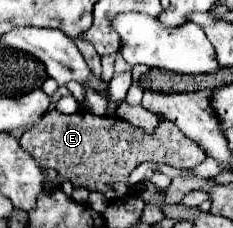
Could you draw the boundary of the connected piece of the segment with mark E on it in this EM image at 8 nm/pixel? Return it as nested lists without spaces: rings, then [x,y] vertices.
[[[52,110],[44,114],[36,126],[28,128],[22,134],[20,144],[42,166],[44,174],[48,170],[56,170],[56,178],[44,184],[46,192],[60,188],[68,180],[74,186],[104,194],[108,202],[114,202],[132,194],[126,186],[128,176],[144,160],[170,164],[174,168],[185,171],[201,164],[206,158],[204,150],[184,136],[170,120],[158,124],[156,132],[148,136],[128,121],[112,118],[112,116],[96,116],[88,110],[86,112],[80,110],[70,116],[58,110]]]

